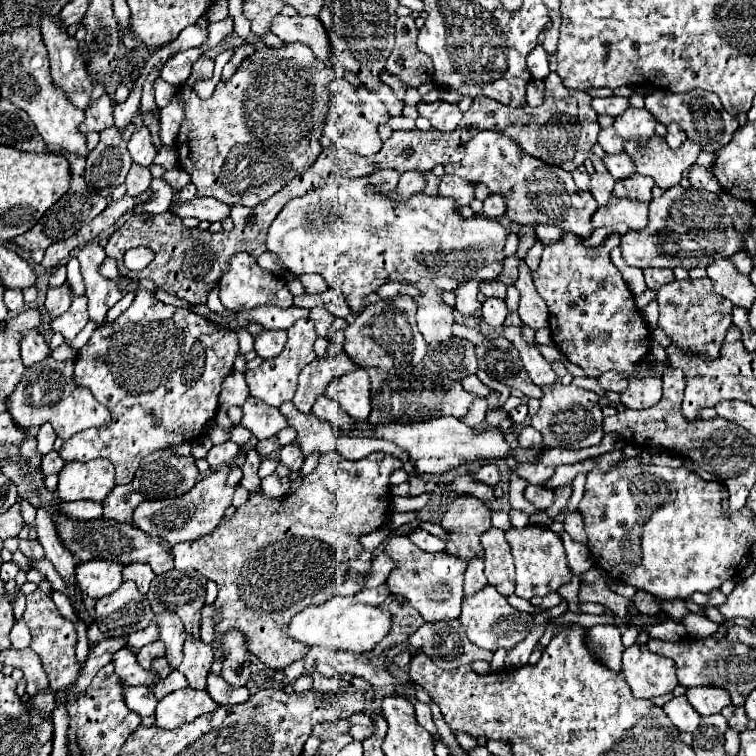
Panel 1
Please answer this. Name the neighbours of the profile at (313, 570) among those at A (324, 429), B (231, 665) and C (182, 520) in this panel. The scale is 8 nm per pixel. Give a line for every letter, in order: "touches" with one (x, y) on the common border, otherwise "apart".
A: touches (329, 451)
B: touches (241, 632)
C: touches (200, 536)

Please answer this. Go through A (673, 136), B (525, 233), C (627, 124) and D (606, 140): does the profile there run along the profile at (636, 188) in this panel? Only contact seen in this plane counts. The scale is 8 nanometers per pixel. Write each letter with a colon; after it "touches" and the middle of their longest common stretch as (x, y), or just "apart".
A: apart
B: apart
C: apart
D: apart

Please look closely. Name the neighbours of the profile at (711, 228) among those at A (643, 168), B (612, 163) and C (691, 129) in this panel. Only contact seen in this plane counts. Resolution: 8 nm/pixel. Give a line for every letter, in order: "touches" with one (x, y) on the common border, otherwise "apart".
A: touches (672, 186)
B: apart
C: apart

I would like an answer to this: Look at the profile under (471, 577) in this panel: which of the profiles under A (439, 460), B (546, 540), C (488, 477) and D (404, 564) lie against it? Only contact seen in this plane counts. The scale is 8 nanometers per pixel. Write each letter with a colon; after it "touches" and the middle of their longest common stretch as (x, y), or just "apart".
A: apart
B: apart
C: apart
D: touches (463, 578)

